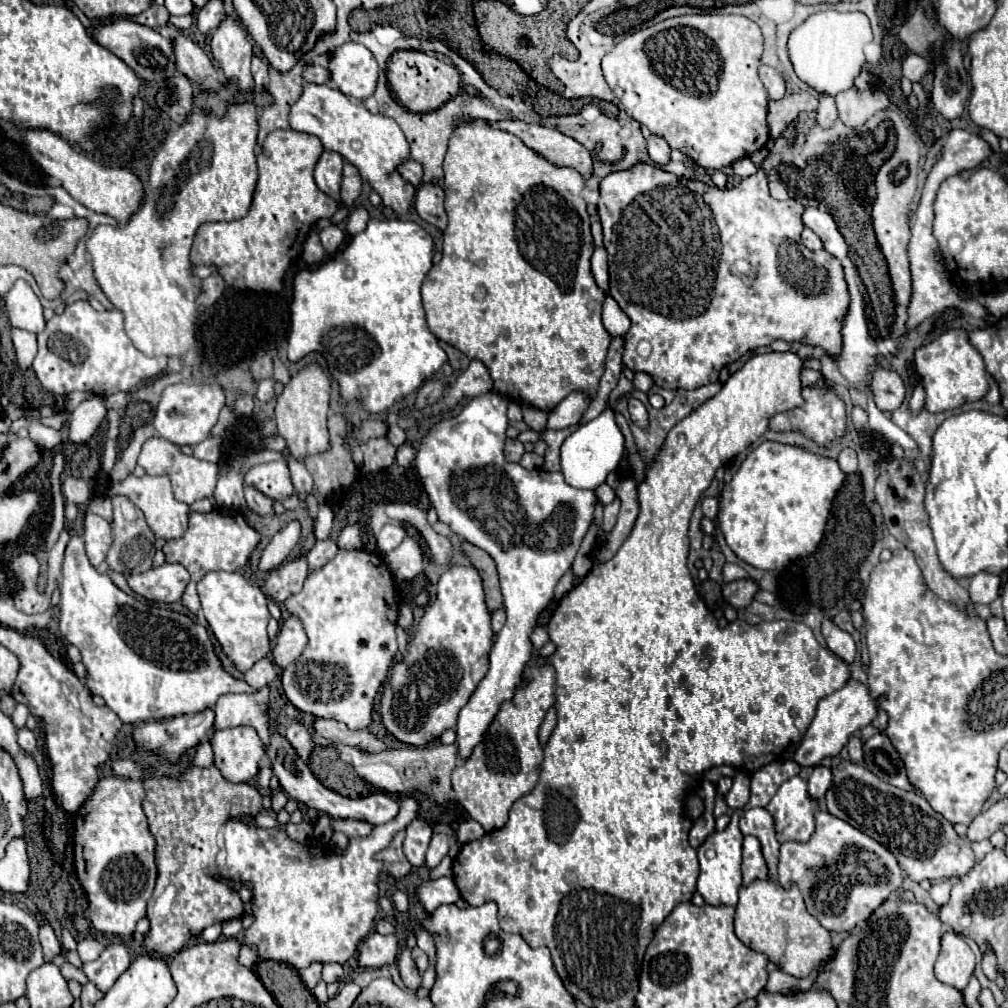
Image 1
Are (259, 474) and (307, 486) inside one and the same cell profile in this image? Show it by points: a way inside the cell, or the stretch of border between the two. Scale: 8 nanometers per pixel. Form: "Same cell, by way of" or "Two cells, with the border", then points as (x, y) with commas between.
Two cells, with the border (287, 460), (289, 474), (295, 489), (295, 494)

